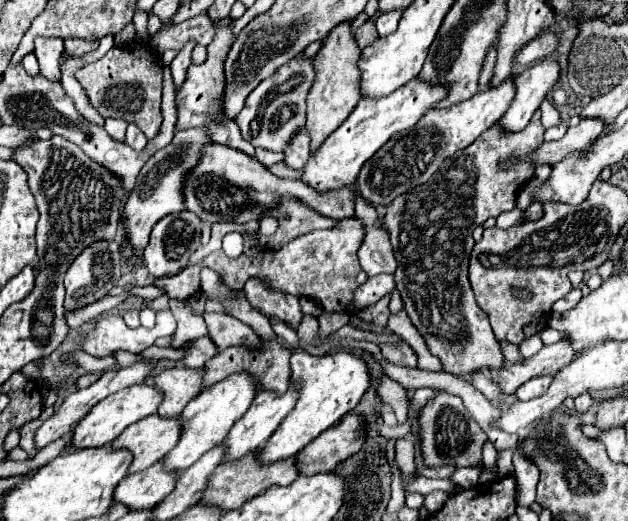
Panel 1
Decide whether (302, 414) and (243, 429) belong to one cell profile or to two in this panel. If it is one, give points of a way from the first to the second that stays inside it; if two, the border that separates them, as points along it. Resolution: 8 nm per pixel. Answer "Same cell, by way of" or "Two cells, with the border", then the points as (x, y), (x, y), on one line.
Two cells, with the border (261, 448), (265, 441), (268, 441), (268, 438), (276, 431), (276, 428), (280, 426), (282, 420), (294, 409), (299, 398), (300, 386), (298, 385)

